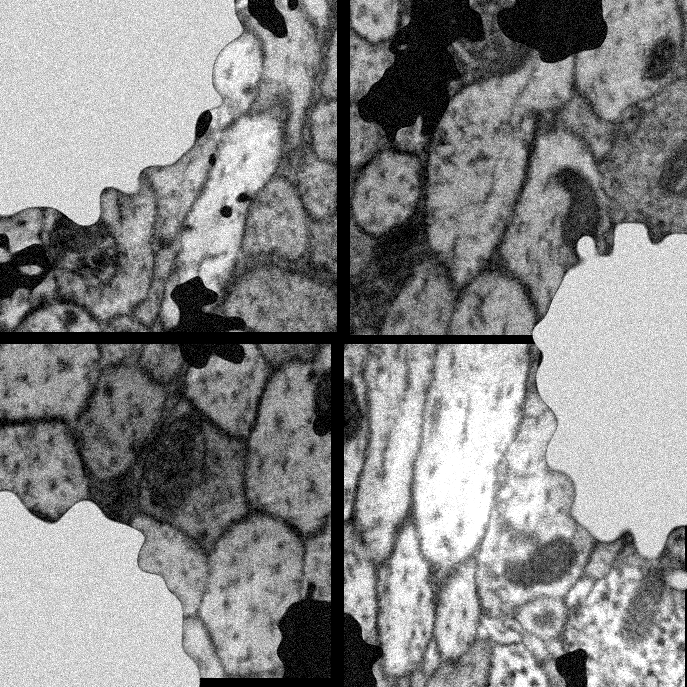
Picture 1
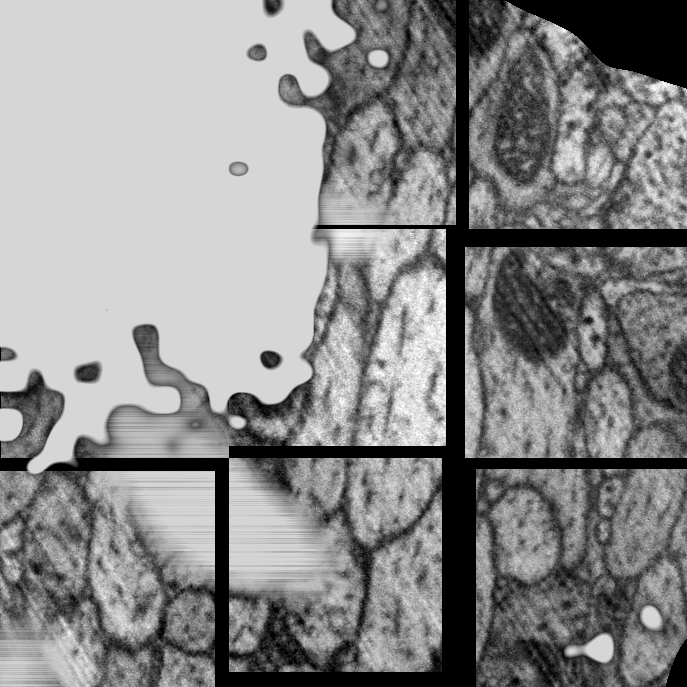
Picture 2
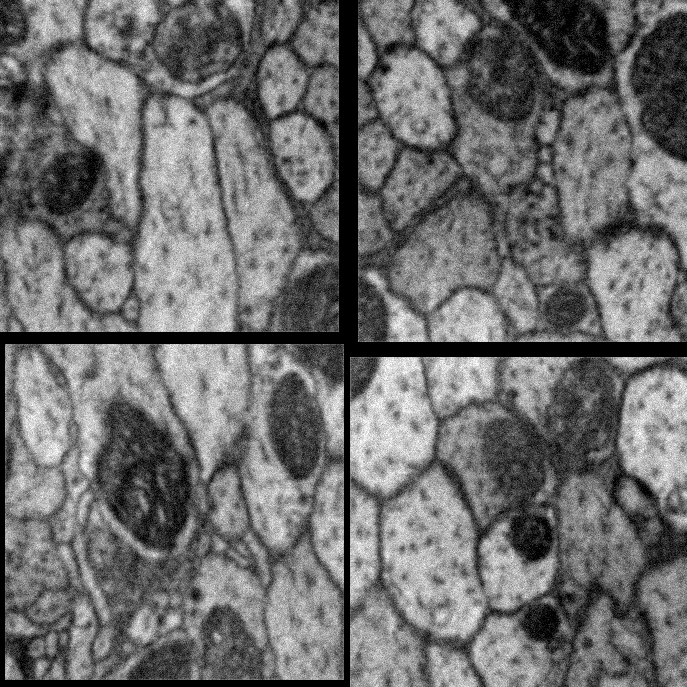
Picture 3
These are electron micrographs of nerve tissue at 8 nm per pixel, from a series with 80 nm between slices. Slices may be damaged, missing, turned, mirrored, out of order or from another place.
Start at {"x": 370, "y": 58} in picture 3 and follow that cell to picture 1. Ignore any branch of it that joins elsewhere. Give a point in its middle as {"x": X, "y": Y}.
{"x": 369, "y": 73}

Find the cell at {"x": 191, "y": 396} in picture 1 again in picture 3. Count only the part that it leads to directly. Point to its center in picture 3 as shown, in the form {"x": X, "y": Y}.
{"x": 467, "y": 332}

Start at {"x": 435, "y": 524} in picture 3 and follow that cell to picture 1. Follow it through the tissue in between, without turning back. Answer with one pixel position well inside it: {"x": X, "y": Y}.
{"x": 252, "y": 609}

